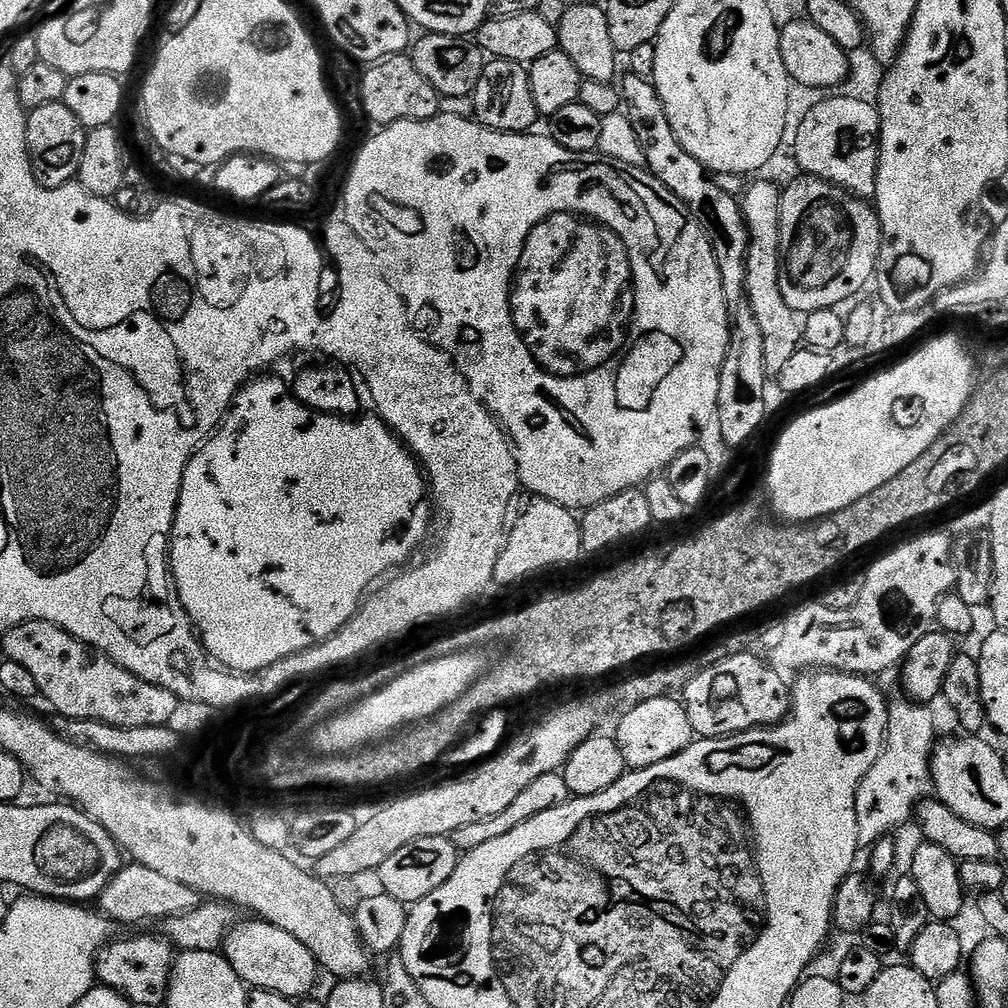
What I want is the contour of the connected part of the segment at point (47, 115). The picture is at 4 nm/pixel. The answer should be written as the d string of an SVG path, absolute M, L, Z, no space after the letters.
M62 102L33 108L27 113L26 119L28 157L34 178L43 188L60 188L64 184L73 183L80 175L82 150L86 150L89 129L78 122L78 118L74 118L73 112Z

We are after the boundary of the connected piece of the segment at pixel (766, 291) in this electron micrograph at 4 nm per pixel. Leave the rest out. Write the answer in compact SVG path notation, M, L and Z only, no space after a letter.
M756 180L745 187L742 195L739 197L740 210L744 215L744 221L748 227L748 256L744 259L744 289L748 295L750 302L750 310L754 310L754 318L758 318L758 327L762 330L762 354L766 362L766 373L769 377L779 377L782 366L786 366L786 362L790 358L790 354L794 354L802 347L802 320L801 317L790 306L786 306L786 298L782 298L782 290L780 289L780 194L781 189L775 188L768 180Z

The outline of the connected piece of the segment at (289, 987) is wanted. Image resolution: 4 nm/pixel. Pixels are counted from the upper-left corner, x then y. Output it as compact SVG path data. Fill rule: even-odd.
M259 918L250 919L252 920L241 919L233 924L222 945L222 954L230 962L230 966L234 966L238 978L242 978L245 984L253 989L270 990L293 998L307 997L311 993L308 991L316 984L316 972L318 973L314 954L310 954L310 950L306 950L306 946L302 946L302 942L298 942L298 938L286 934L286 930L278 930L278 926Z

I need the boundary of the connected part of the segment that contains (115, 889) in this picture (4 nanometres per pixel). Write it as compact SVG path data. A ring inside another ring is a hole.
M135 862L125 863L110 878L110 882L99 894L98 908L109 920L124 924L140 924L143 920L163 922L169 916L194 910L202 902L200 893L182 882L174 882L155 870Z

